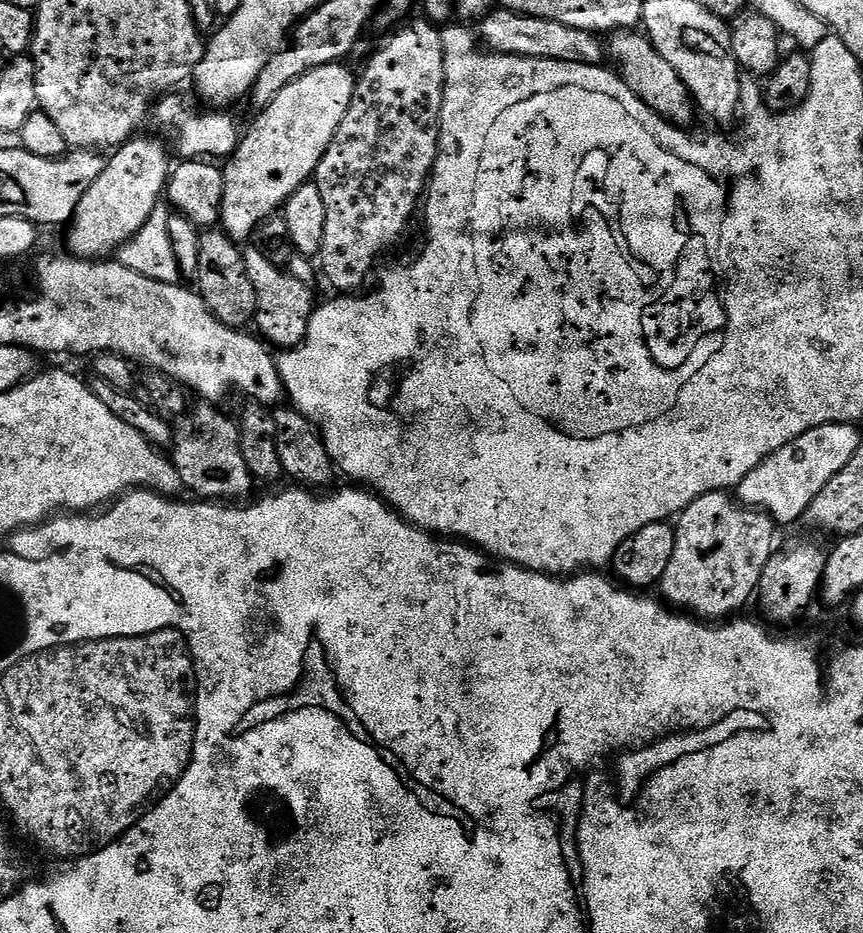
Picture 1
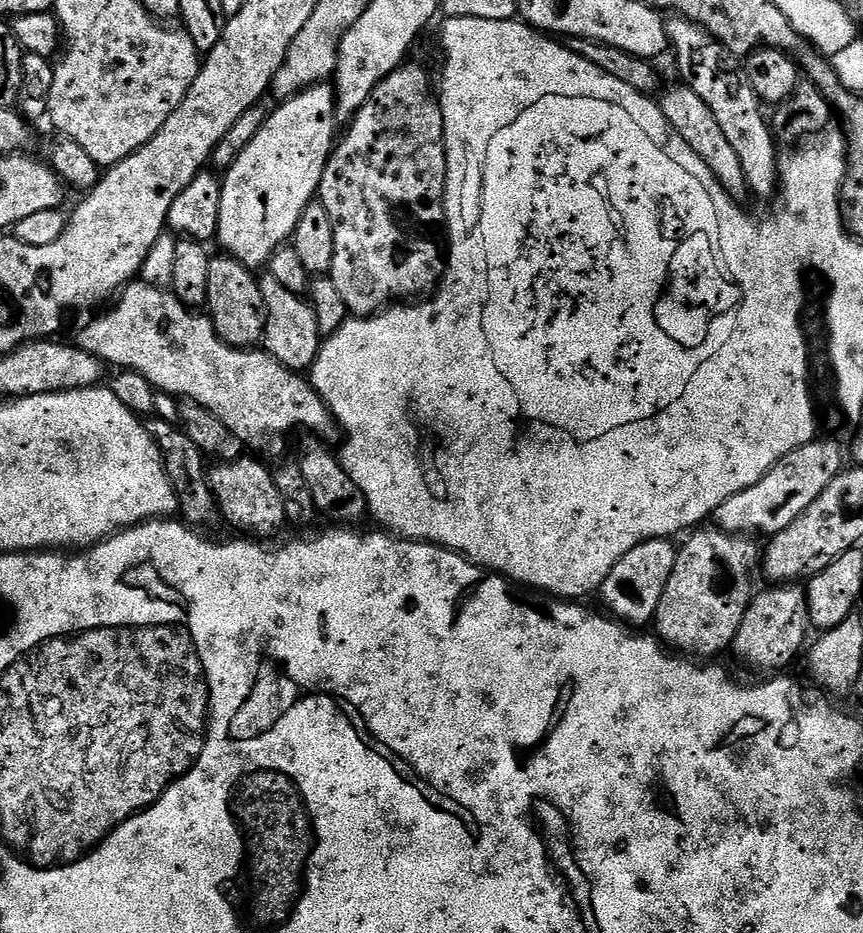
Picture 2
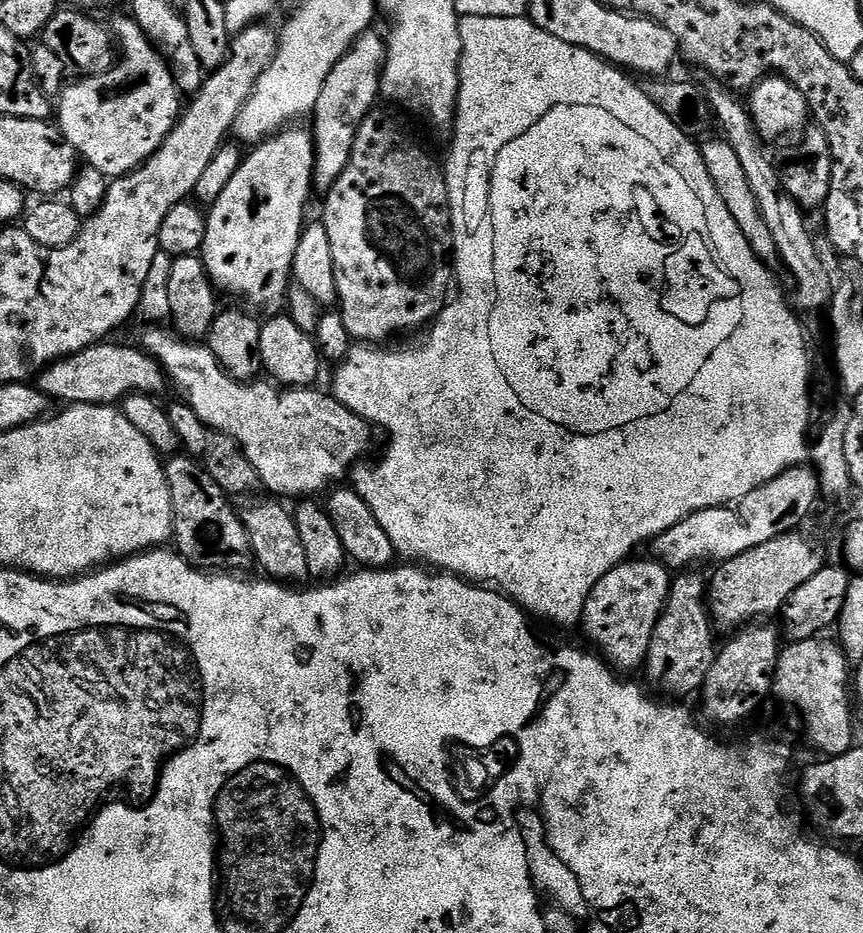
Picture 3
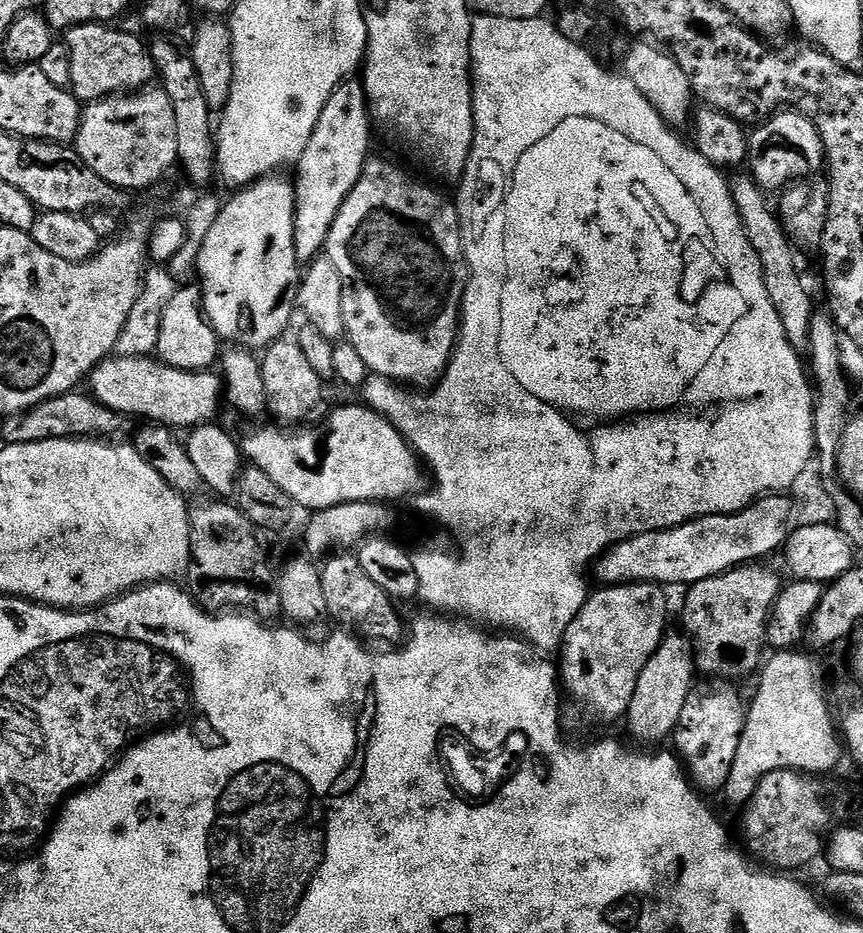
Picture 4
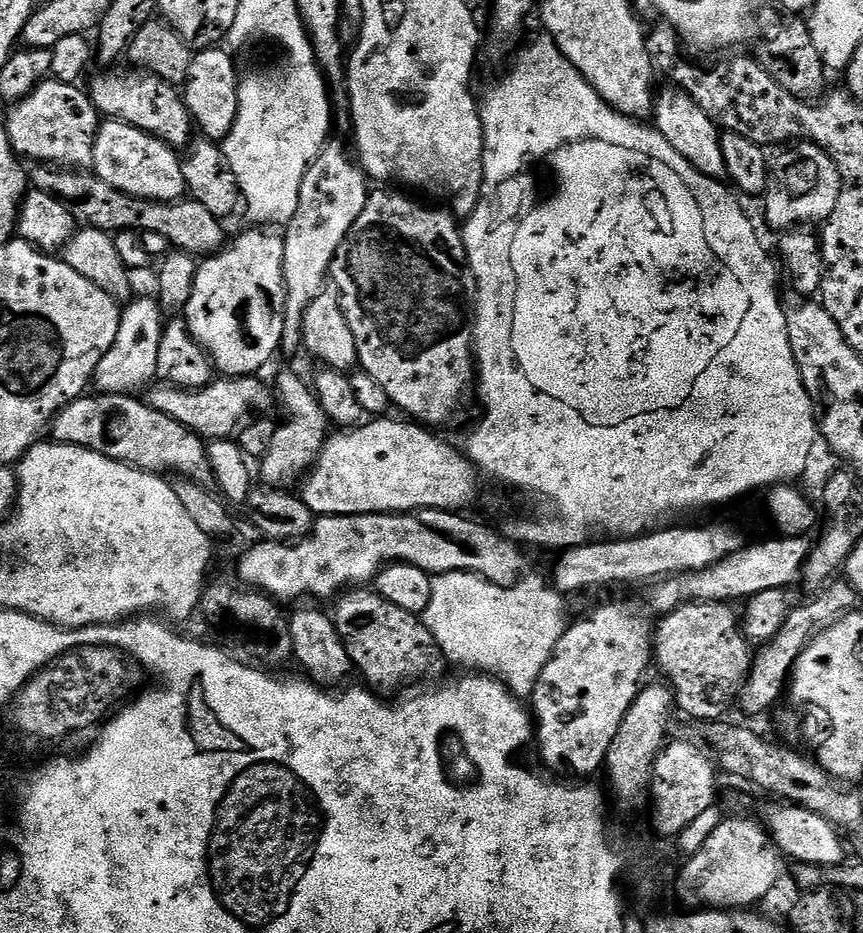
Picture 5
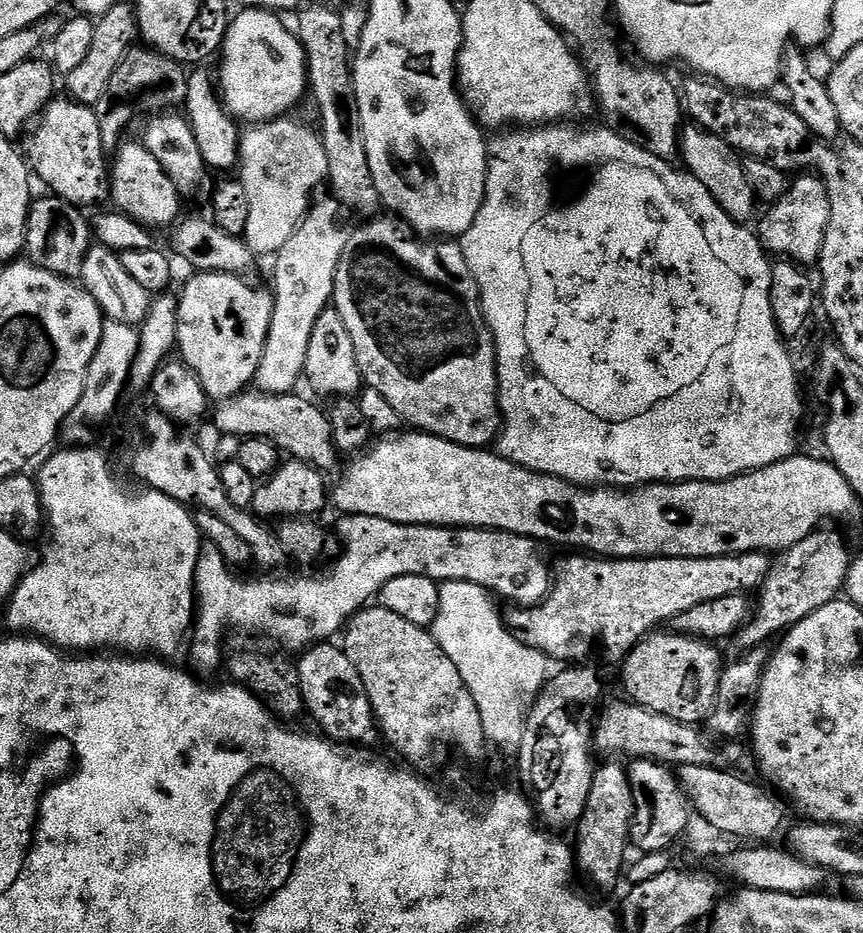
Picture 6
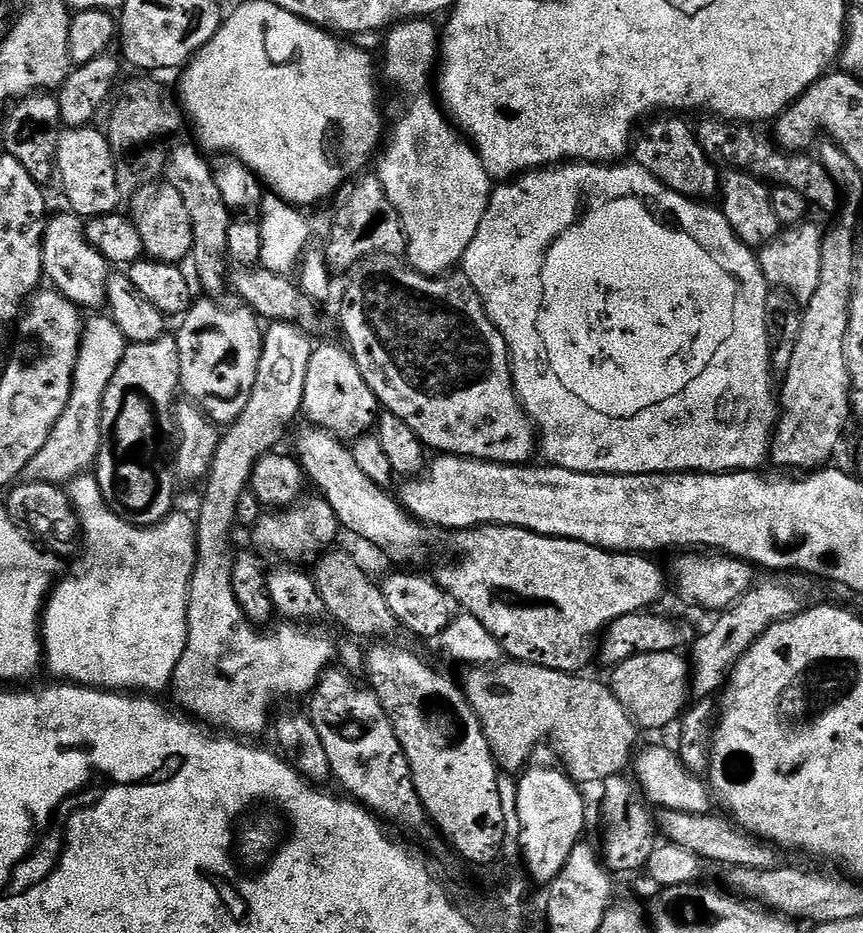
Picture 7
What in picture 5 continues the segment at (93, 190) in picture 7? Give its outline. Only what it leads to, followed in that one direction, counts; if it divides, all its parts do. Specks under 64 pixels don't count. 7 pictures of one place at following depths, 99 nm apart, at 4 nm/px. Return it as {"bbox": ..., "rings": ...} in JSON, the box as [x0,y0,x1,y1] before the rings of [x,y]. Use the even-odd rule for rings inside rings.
{"bbox":[3,78,102,170],"rings":[[[49,78],[43,80],[43,82],[39,84],[29,96],[25,96],[23,100],[15,101],[15,103],[13,103],[9,108],[12,109],[9,110],[8,118],[3,121],[3,124],[6,128],[6,134],[10,138],[10,146],[16,152],[17,157],[25,158],[24,156],[29,156],[30,159],[36,160],[32,162],[39,162],[44,166],[67,166],[72,170],[80,170],[85,166],[91,165],[92,154],[94,152],[94,142],[96,141],[96,132],[100,128],[102,117],[100,115],[100,111],[98,111],[98,109],[94,106],[91,95],[89,95],[85,89],[83,92],[83,90],[80,89],[80,86],[77,86],[76,84],[67,84],[66,82],[58,82],[57,80]]]}

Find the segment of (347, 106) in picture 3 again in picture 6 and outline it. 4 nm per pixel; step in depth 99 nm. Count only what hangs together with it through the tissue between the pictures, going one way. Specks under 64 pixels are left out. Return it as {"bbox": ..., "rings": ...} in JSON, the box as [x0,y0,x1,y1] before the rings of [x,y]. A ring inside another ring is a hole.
{"bbox":[255,194,350,395],"rings":[[[332,194],[326,195],[325,200],[317,199],[304,216],[304,220],[294,230],[293,236],[274,255],[276,265],[272,268],[271,291],[274,293],[272,302],[272,321],[266,338],[266,346],[262,354],[262,362],[256,371],[255,387],[262,393],[286,395],[297,391],[296,383],[305,379],[304,367],[306,354],[310,350],[310,338],[314,334],[314,322],[333,303],[336,295],[336,271],[338,262],[342,262],[344,247],[348,244],[350,228],[344,225],[346,209]]]}

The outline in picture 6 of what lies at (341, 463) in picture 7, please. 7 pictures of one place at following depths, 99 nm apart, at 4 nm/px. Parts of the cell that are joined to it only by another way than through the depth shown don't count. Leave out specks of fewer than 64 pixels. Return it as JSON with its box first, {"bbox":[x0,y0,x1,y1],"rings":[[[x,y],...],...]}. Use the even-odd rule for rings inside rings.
{"bbox":[213,390,773,665],"rings":[[[248,390],[223,401],[213,413],[218,431],[239,438],[259,438],[275,444],[281,453],[294,460],[305,460],[315,468],[329,470],[336,464],[338,449],[332,439],[332,426],[329,415],[314,403],[297,393],[274,395],[258,390]],[[743,552],[740,556],[707,556],[706,558],[682,558],[681,556],[654,556],[651,558],[633,558],[631,560],[617,560],[615,558],[601,558],[595,554],[572,554],[572,557],[561,566],[560,572],[555,573],[554,583],[548,597],[534,608],[517,607],[516,612],[507,613],[506,623],[513,632],[517,633],[524,643],[532,648],[546,653],[553,661],[568,660],[564,662],[584,662],[588,655],[595,650],[596,644],[604,647],[604,656],[610,663],[619,665],[632,653],[632,649],[649,635],[653,630],[667,625],[678,614],[686,614],[686,610],[694,610],[702,602],[714,602],[714,598],[726,598],[727,596],[738,596],[741,594],[752,594],[759,589],[767,578],[773,561],[763,552]]]}

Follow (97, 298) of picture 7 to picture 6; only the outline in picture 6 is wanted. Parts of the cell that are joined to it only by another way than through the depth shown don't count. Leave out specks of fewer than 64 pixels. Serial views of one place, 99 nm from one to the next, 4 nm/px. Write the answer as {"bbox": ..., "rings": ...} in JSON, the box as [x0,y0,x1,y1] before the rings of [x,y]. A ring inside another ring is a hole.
{"bbox":[25,196,94,279],"rings":[[[45,196],[35,199],[28,213],[27,238],[25,240],[25,253],[27,259],[44,270],[68,279],[79,279],[82,274],[83,264],[87,258],[87,252],[94,244],[94,231],[89,219],[77,205],[66,203],[59,197]]]}

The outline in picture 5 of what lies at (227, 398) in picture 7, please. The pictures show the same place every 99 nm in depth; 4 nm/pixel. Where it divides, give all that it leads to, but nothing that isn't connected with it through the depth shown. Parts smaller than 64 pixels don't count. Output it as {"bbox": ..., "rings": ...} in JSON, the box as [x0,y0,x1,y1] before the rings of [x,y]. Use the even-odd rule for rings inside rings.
{"bbox":[182,226,284,377],"rings":[[[248,226],[241,236],[236,236],[227,241],[219,252],[199,261],[196,277],[194,278],[194,290],[190,294],[190,302],[184,307],[182,316],[188,325],[190,334],[204,347],[212,359],[215,371],[225,377],[251,377],[259,373],[259,368],[264,368],[272,360],[276,351],[281,351],[284,338],[284,237],[279,231],[265,230],[260,226]]]}

